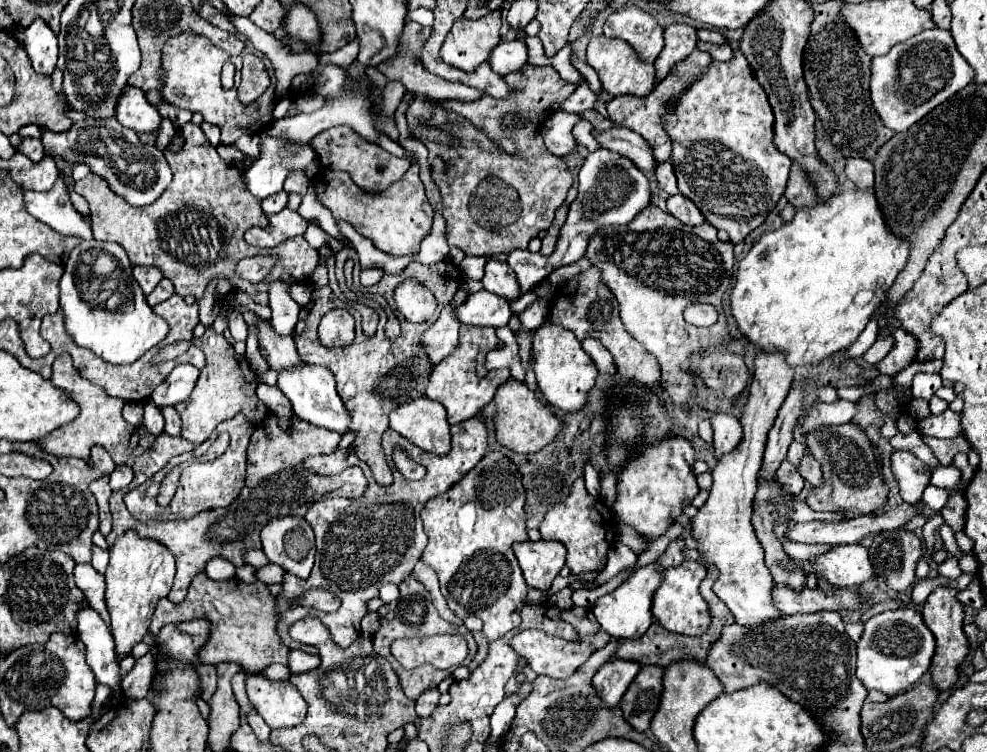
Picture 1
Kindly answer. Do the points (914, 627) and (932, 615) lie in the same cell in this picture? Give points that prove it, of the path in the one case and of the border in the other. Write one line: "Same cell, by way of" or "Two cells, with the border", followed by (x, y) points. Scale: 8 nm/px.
Two cells, with the border (922, 613), (925, 625), (929, 628), (929, 631), (931, 631), (935, 638), (935, 654), (933, 655), (931, 661), (930, 670)

